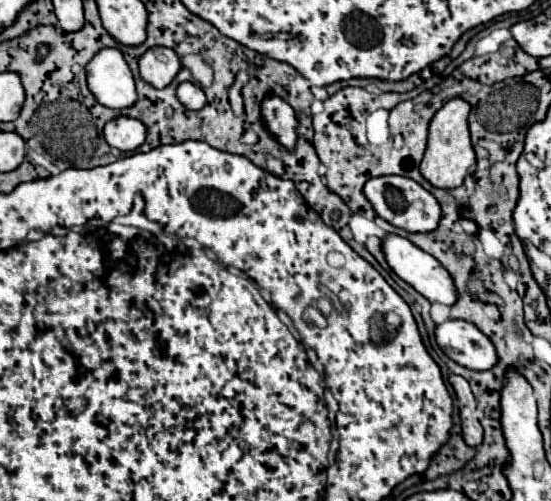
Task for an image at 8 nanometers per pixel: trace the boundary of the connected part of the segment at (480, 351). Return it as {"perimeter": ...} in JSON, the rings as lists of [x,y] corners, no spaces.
{"perimeter":[[[445,320],[435,326],[435,340],[451,360],[469,370],[489,370],[497,362],[491,340],[471,322]]]}

